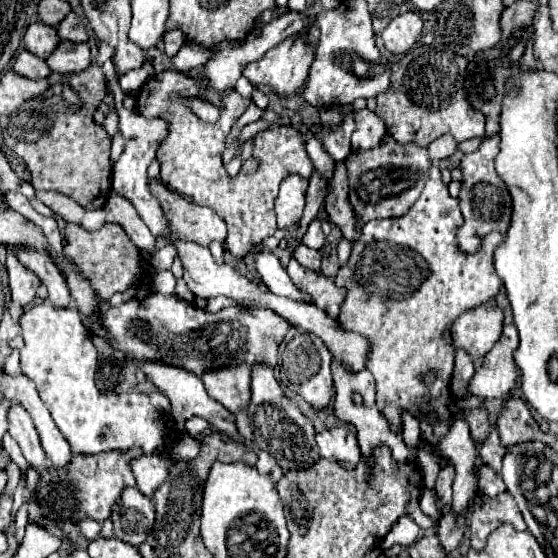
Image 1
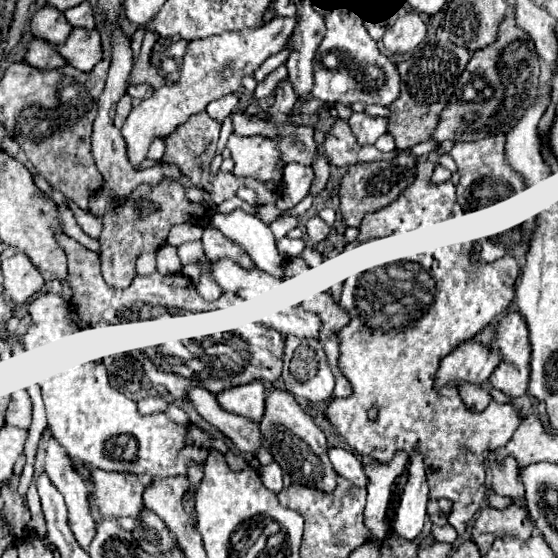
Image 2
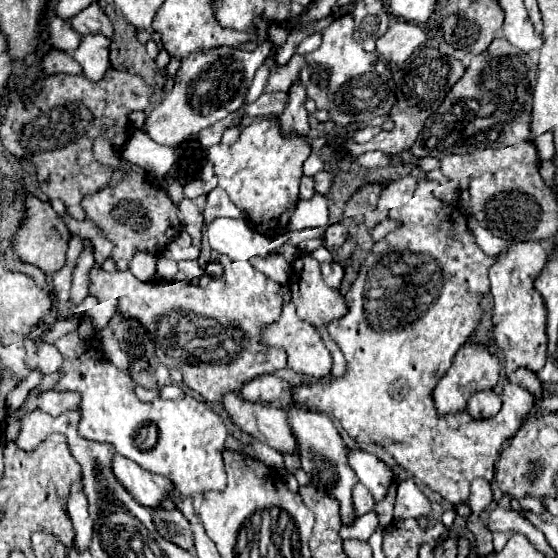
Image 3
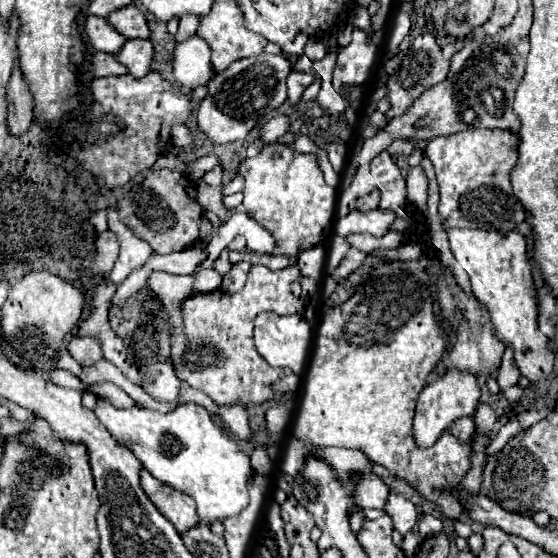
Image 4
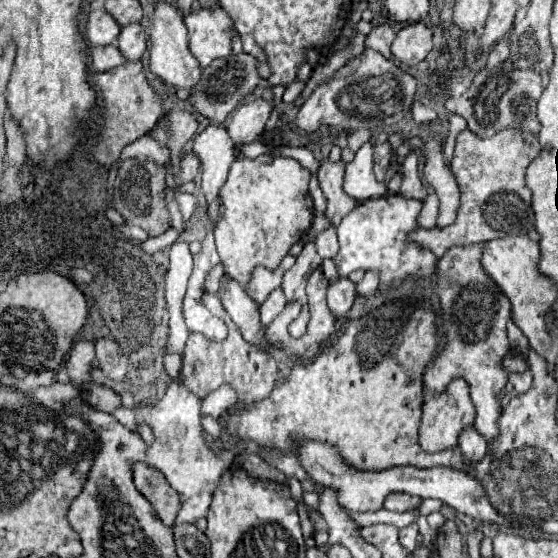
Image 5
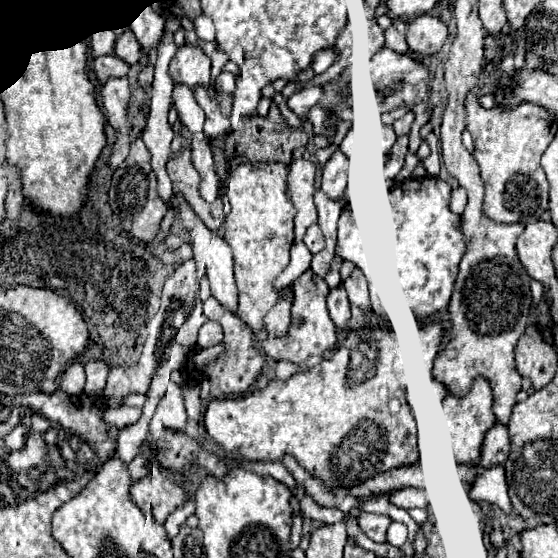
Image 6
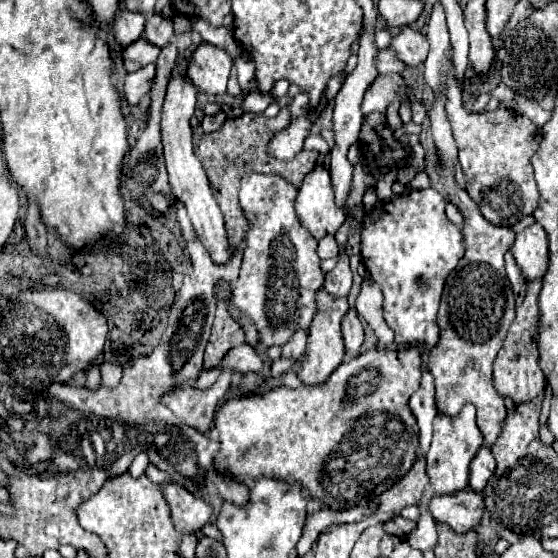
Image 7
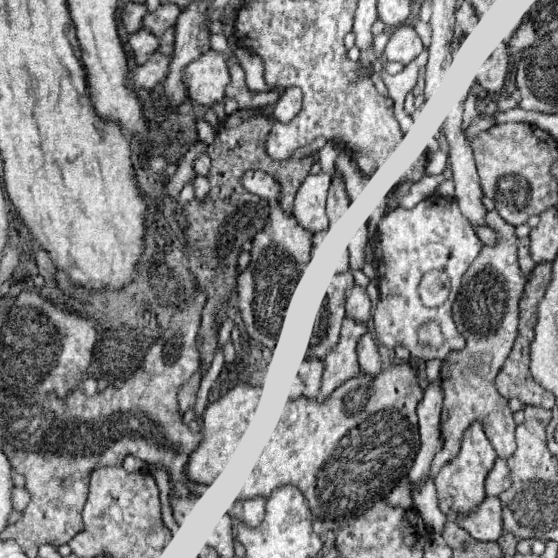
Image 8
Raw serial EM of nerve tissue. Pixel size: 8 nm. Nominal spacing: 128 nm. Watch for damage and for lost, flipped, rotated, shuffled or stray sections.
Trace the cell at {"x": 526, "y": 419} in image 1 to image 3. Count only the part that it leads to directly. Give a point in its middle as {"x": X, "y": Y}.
{"x": 526, "y": 468}

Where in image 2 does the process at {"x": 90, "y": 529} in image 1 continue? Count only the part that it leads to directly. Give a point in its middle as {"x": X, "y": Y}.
{"x": 68, "y": 481}

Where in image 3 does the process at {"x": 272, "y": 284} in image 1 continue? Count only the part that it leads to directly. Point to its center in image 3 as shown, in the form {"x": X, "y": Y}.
{"x": 235, "y": 237}

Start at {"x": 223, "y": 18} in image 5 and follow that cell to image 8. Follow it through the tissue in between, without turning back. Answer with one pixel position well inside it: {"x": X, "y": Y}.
{"x": 205, "y": 79}

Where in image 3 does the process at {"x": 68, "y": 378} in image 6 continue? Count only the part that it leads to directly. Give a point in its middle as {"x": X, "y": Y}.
{"x": 97, "y": 317}

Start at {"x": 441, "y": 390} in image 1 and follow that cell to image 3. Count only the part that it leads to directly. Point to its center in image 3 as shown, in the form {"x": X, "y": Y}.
{"x": 416, "y": 300}

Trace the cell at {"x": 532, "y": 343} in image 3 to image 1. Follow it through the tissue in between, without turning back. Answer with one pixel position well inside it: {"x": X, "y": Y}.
{"x": 495, "y": 380}

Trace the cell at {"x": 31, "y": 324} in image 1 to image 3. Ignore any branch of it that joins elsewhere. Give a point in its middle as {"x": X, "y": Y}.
{"x": 190, "y": 437}

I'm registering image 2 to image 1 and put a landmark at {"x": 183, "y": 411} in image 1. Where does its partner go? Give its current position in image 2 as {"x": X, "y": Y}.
{"x": 186, "y": 420}

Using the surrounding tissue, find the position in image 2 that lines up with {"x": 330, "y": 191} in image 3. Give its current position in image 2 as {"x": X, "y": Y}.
{"x": 337, "y": 182}

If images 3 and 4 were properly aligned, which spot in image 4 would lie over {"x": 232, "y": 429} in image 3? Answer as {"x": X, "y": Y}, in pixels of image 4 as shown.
{"x": 248, "y": 444}

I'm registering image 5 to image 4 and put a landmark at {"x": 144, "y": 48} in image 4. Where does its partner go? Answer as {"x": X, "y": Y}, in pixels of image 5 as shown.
{"x": 127, "y": 39}

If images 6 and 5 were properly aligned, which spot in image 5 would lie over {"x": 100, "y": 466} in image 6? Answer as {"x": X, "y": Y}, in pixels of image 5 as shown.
{"x": 117, "y": 454}

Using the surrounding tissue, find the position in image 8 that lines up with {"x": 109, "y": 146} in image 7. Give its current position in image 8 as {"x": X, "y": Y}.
{"x": 100, "y": 140}

